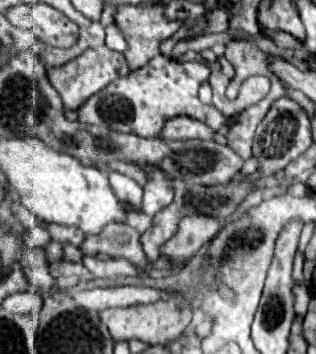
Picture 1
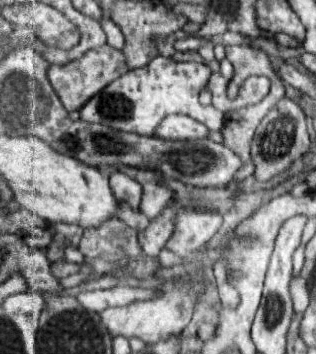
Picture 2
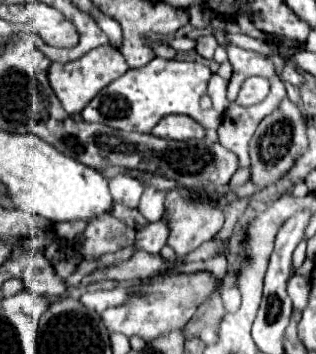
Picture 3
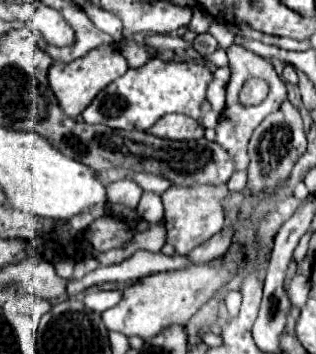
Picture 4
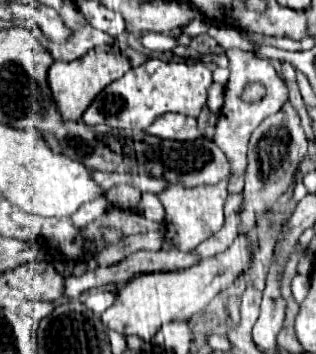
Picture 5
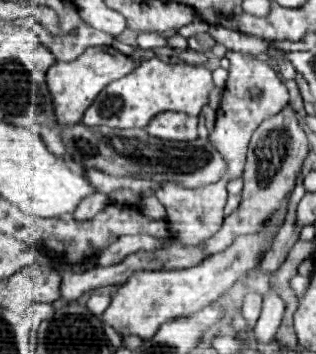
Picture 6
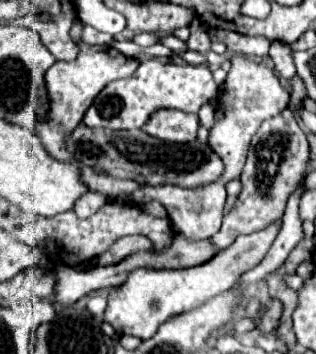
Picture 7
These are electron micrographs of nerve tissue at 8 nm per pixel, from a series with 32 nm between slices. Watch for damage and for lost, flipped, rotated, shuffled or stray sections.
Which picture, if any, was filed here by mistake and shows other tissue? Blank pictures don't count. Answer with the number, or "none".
none

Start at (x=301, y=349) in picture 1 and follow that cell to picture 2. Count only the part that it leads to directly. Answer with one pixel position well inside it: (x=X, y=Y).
(x=296, y=351)

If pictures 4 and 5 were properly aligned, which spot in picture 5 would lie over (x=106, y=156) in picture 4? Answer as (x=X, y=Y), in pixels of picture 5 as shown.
(x=106, y=156)

